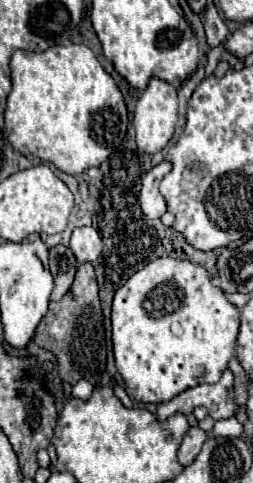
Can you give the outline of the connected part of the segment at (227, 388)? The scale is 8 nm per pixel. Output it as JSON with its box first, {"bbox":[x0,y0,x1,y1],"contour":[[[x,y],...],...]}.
{"bbox":[157,369,237,421],"contour":[[[225,369],[225,373],[221,375],[221,379],[215,385],[199,383],[191,389],[185,389],[171,401],[161,403],[157,407],[157,417],[159,417],[159,421],[165,421],[175,413],[189,415],[199,405],[205,407],[215,421],[235,417],[237,403],[233,397],[233,373],[229,369]]]}

